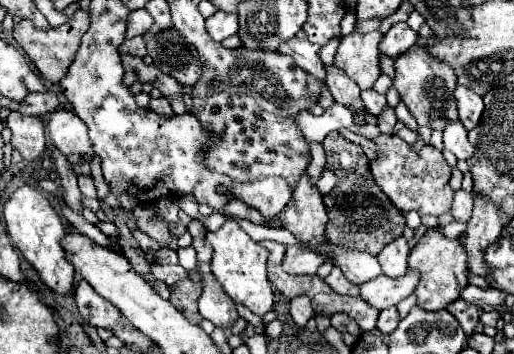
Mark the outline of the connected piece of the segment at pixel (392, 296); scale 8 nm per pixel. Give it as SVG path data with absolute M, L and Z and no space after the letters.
M407 272L401 278L373 278L367 280L359 286L359 296L373 308L377 310L385 310L391 306L397 306L403 298L407 298L415 286L417 286L419 278L417 272Z

